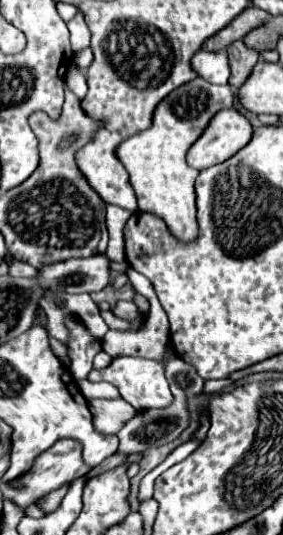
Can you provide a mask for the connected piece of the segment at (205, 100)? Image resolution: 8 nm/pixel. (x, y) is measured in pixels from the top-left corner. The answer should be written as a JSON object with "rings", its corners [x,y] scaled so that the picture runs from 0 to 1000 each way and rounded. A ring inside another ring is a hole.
{"rings":[[[693,144],[686,151],[636,159],[636,166],[615,166],[594,181],[580,181],[537,215],[537,234],[438,260],[410,279],[417,297],[459,327],[459,346],[481,357],[488,391],[572,406],[601,436],[636,450],[678,450],[700,436],[686,376],[686,338],[700,320],[657,308],[657,282],[693,264],[693,256],[707,256],[756,211],[792,200],[820,200],[820,193],[827,174],[813,159],[749,159]]]}

